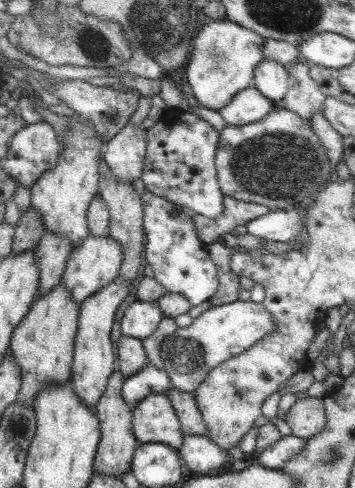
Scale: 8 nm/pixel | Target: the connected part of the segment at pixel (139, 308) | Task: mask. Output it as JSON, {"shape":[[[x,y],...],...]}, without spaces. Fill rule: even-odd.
{"shape":[[[135,301],[121,320],[121,334],[144,340],[161,323],[164,314],[157,301]]]}

